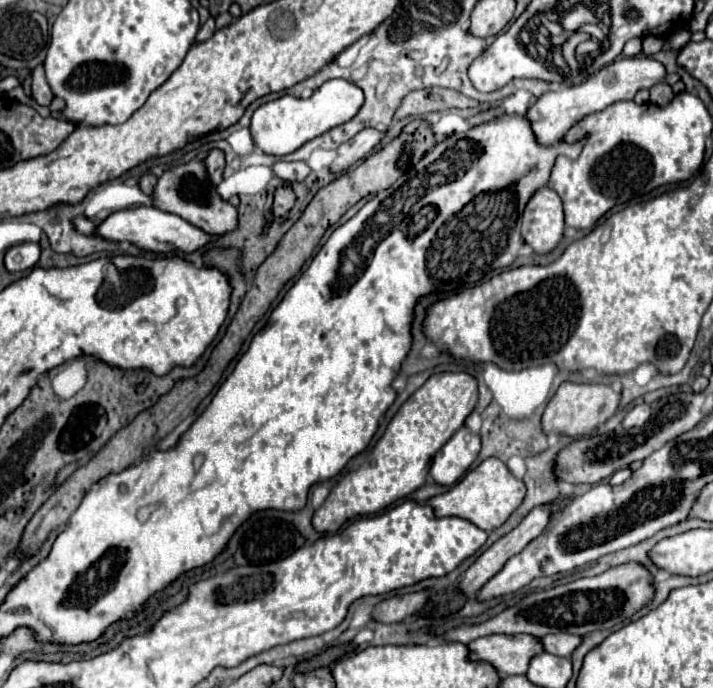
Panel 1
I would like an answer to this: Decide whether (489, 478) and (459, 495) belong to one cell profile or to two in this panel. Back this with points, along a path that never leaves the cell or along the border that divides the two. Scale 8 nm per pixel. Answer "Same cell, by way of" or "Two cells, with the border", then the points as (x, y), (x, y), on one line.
Same cell, by way of (466, 485)

